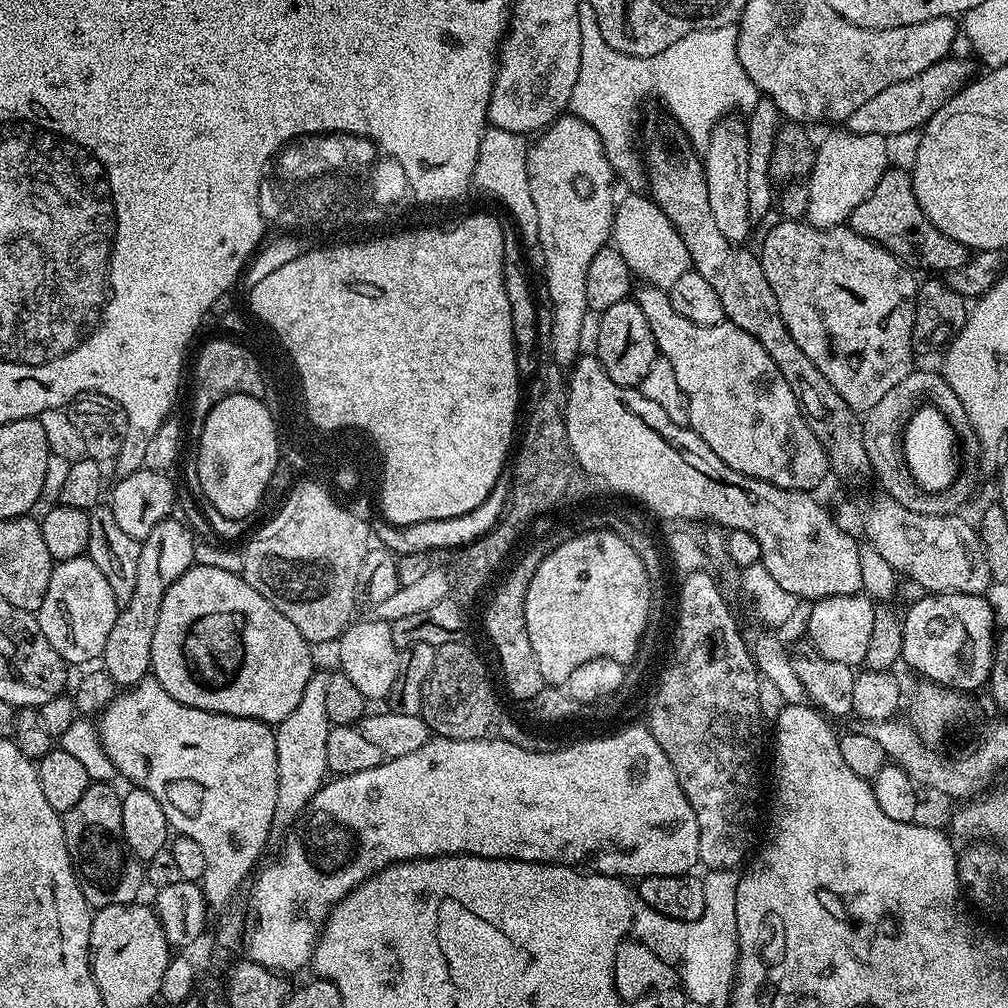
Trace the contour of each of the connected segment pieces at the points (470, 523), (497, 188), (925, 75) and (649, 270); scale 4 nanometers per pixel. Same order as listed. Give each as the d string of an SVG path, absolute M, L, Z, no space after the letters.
M509 469L500 472L499 478L492 487L492 492L483 500L481 506L475 507L474 510L468 511L464 515L458 515L450 519L423 520L422 522L395 525L385 520L378 520L378 523L372 526L373 537L383 547L392 551L397 556L406 554L432 552L434 548L462 548L472 544L482 535L485 535L496 525L499 518L505 511L506 503L509 497Z
M489 127L480 139L478 158L476 159L477 185L481 184L492 196L497 196L508 207L510 215L516 219L520 227L520 236L530 246L536 244L538 238L538 214L534 210L534 198L530 198L530 182L528 181L528 150L524 144L525 137L515 132L507 132L501 128Z
M954 56L939 60L934 66L928 67L914 78L888 86L874 98L870 98L865 105L860 106L846 121L847 129L854 133L890 134L908 133L917 131L928 123L931 118L952 96L955 96L965 84L969 83L972 74L969 66Z
M647 195L628 196L625 200L623 197L617 203L610 240L622 258L626 258L629 270L655 288L672 288L674 282L678 282L678 278L690 270L692 258L686 250L686 242L682 242L670 218L666 218L666 214L662 214L660 207Z

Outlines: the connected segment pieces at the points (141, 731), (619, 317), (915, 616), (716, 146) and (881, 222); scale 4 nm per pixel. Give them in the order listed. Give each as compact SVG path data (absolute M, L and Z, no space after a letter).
M145 678L135 687L121 691L105 707L104 711L99 713L98 731L102 746L106 750L110 762L114 762L114 766L118 766L121 777L125 781L128 779L129 785L144 788L150 794L154 794L154 798L158 798L158 802L168 819L168 827L173 833L186 838L194 838L194 842L198 842L198 846L202 846L202 854L206 854L206 874L202 881L202 887L204 896L208 900L208 907L212 910L226 907L231 902L236 887L247 878L248 871L251 870L256 859L263 854L264 847L268 844L268 835L274 832L272 819L278 798L278 750L276 749L275 731L260 720L247 720L246 718L227 716L226 714L207 712L186 706L182 702L170 698L170 694L166 694L166 690L162 690L162 686L154 678Z
M629 298L610 306L610 310L599 313L596 324L596 349L594 355L606 370L606 374L618 386L636 388L646 378L647 371L654 364L658 355L656 339L646 322L646 314Z
M937 592L925 594L920 600L907 605L908 613L903 613L904 637L902 638L903 663L909 664L923 679L941 684L943 688L954 688L961 694L969 694L975 688L982 689L989 683L992 672L993 652L996 648L998 623L993 605L984 601L983 595L962 594L961 592Z
M725 119L712 131L708 146L702 152L702 165L710 198L710 214L714 214L718 230L726 234L731 244L740 246L745 243L748 231L754 227L754 221L750 216L747 193L747 134L745 125L732 119Z
M888 167L878 178L878 186L854 210L846 221L862 238L886 249L897 260L913 269L929 268L932 274L947 274L966 266L970 250L962 242L942 234L930 222L914 194L912 174L906 168Z

